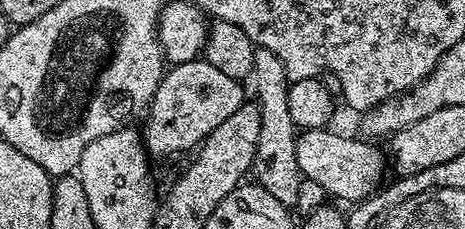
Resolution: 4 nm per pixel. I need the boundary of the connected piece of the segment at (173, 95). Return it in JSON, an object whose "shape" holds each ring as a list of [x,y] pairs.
{"shape":[[[206,60],[172,65],[159,81],[157,92],[145,110],[147,123],[141,126],[141,133],[148,155],[152,159],[167,158],[170,154],[194,151],[217,124],[229,120],[243,106],[243,85],[240,79],[225,76],[221,68],[213,68]]]}

